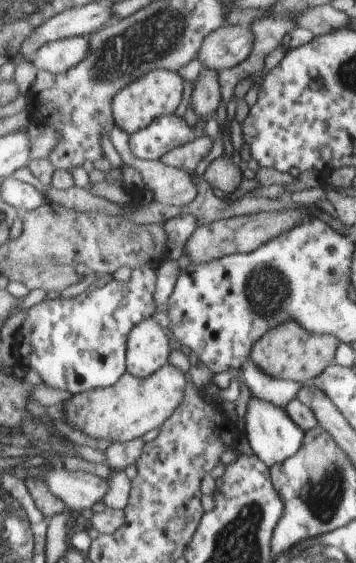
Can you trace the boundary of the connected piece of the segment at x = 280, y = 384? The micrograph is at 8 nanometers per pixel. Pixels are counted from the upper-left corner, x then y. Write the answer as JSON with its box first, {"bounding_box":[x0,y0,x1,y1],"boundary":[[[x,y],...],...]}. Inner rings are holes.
{"bounding_box":[243,360,314,409],"boundary":[[[251,360],[245,365],[243,372],[243,378],[253,397],[271,402],[283,409],[286,409],[289,402],[295,400],[301,388],[314,385],[313,378],[302,384],[293,380],[271,378]]]}

